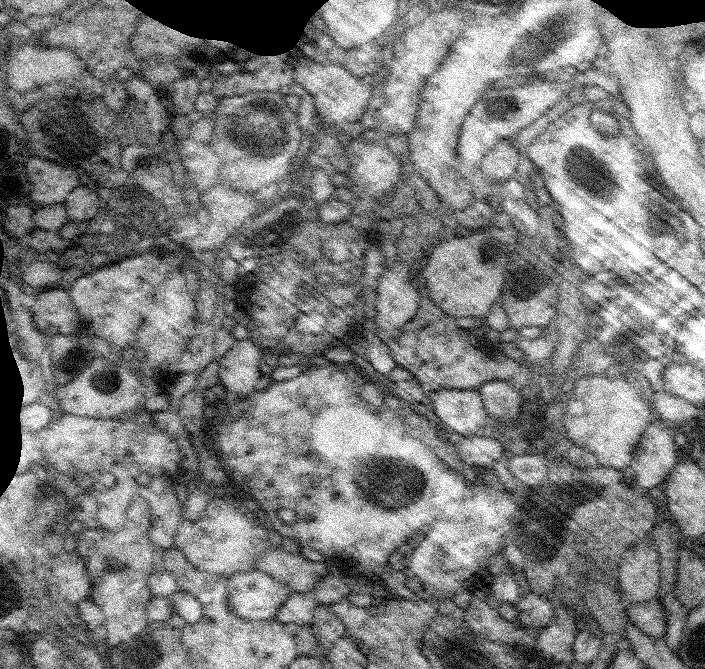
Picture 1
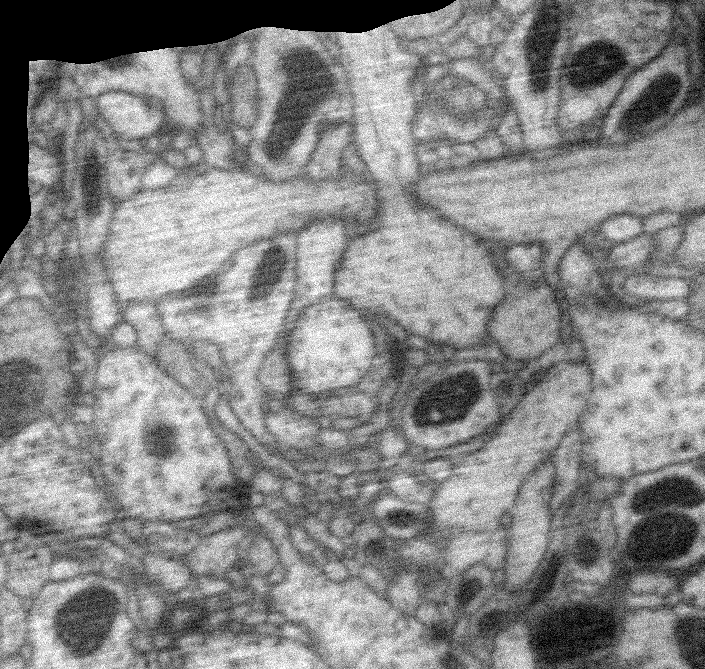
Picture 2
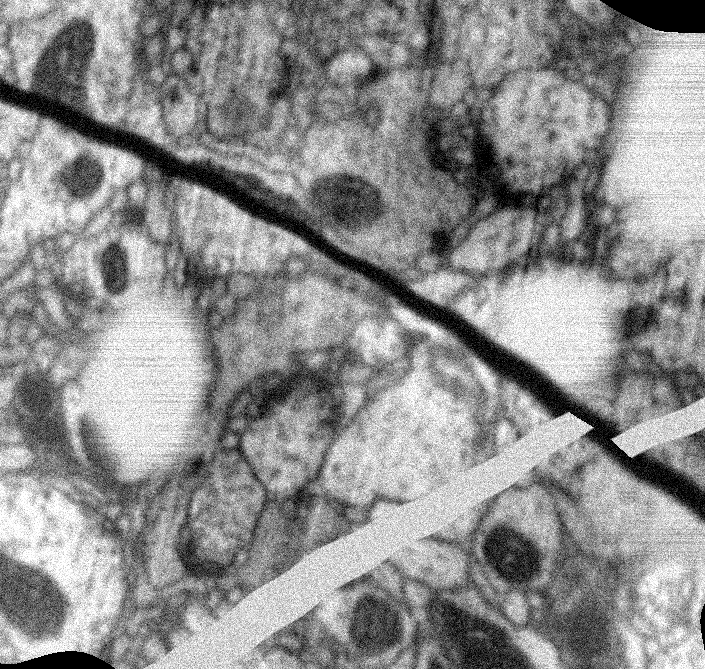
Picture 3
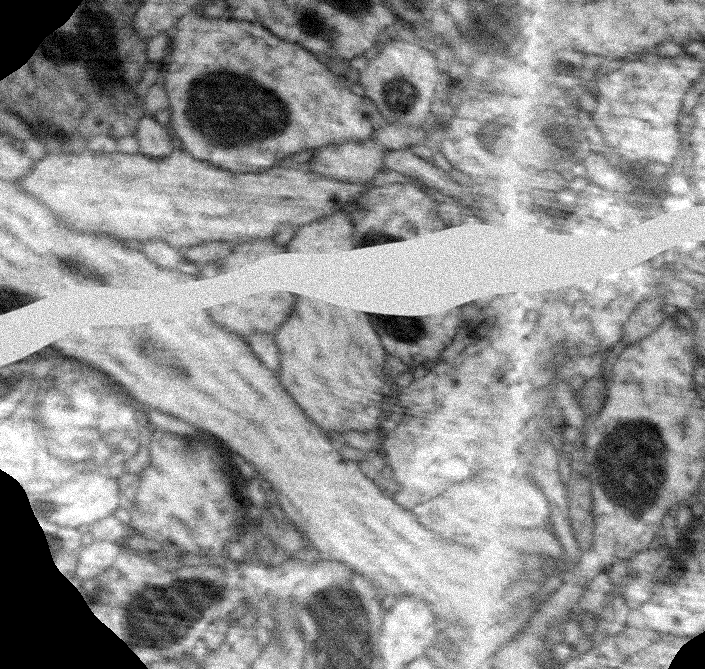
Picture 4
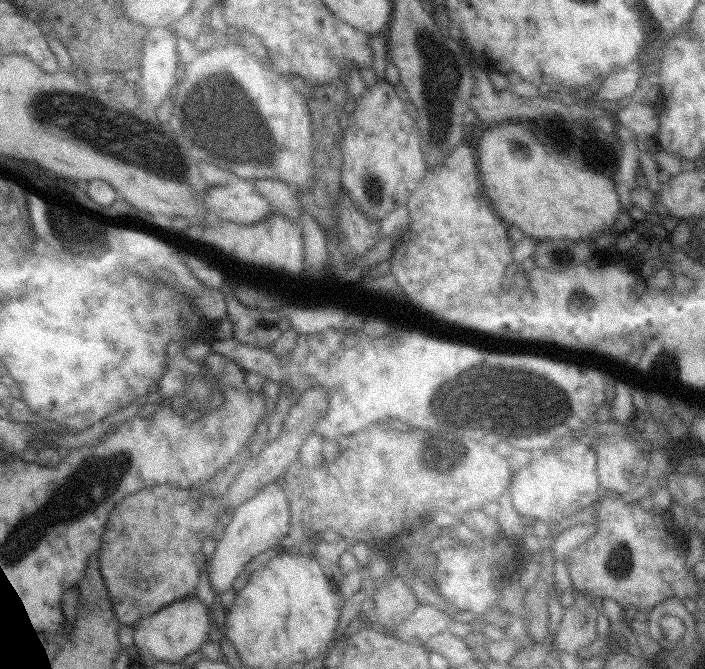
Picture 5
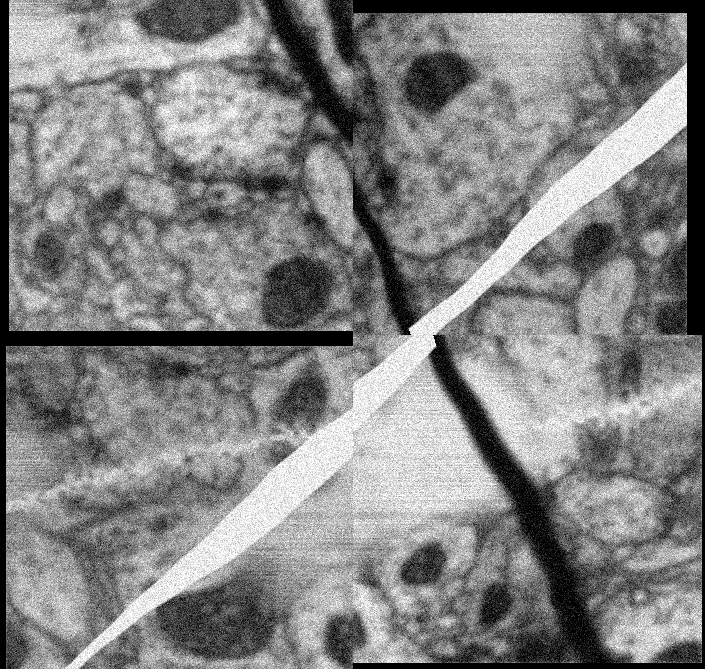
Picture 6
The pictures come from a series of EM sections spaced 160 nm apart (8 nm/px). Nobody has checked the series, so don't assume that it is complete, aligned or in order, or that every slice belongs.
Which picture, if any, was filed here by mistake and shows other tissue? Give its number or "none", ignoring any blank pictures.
1

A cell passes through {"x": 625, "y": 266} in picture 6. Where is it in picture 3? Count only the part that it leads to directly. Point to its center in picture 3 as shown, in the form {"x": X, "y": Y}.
{"x": 439, "y": 566}

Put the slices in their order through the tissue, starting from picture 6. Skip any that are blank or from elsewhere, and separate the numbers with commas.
6, 3, 5, 4, 2

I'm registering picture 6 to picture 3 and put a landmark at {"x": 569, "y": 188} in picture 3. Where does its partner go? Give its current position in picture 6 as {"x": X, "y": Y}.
{"x": 283, "y": 83}

